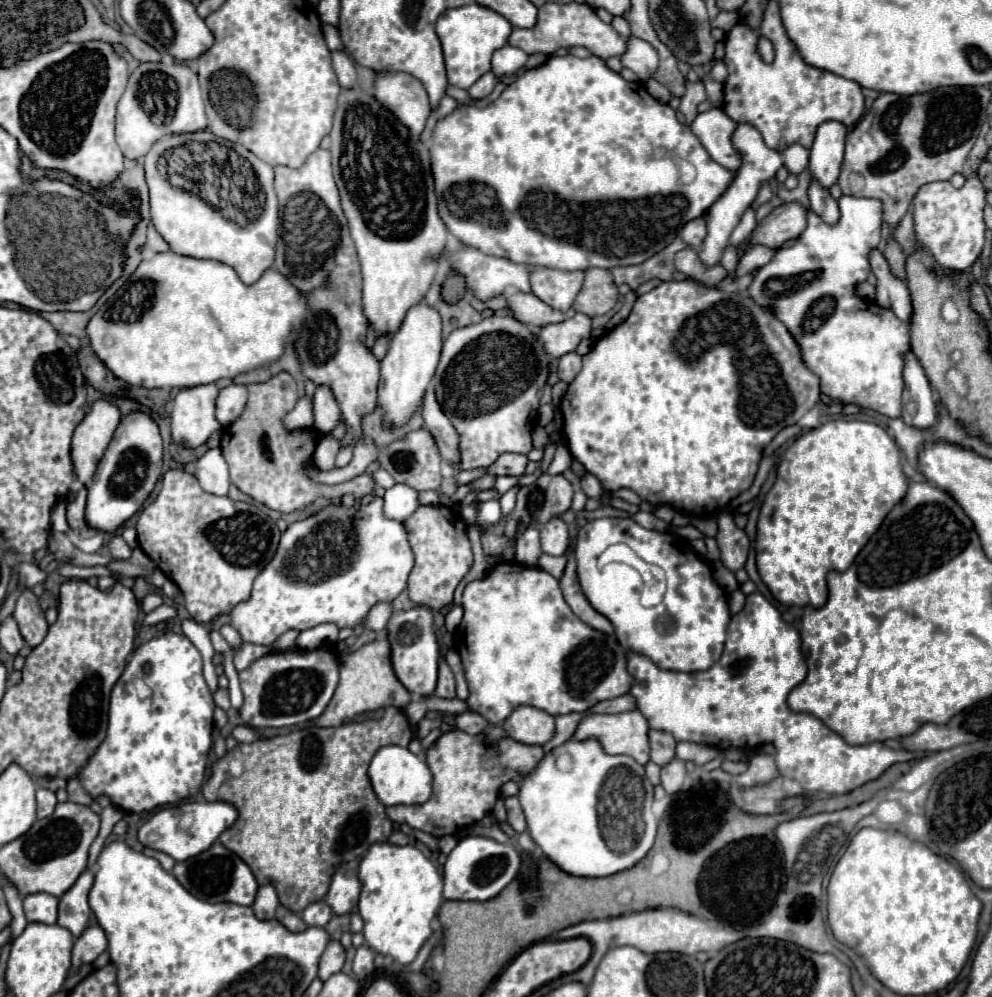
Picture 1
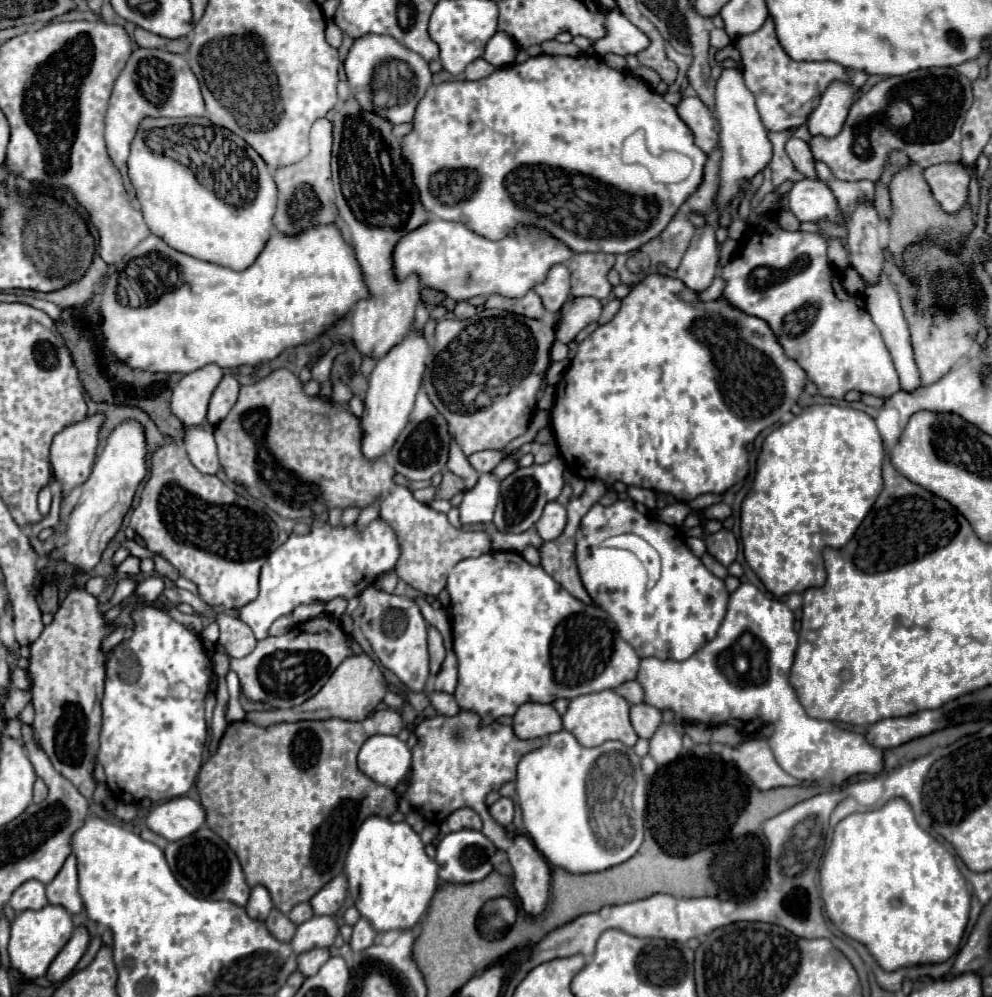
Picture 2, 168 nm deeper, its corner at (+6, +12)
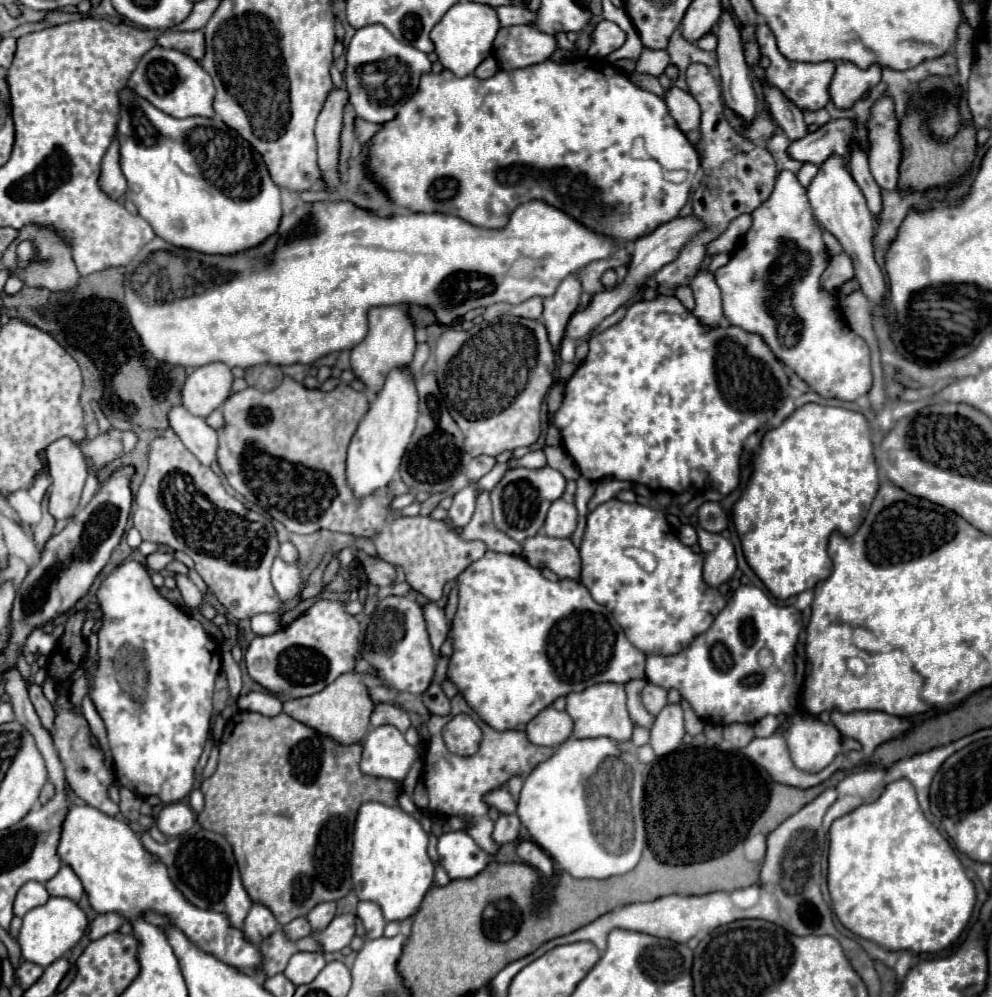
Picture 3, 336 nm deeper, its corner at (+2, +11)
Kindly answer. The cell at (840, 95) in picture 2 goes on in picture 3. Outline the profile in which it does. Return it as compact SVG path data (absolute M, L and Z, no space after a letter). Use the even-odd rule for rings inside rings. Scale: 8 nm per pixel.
M843 61L837 65L837 71L829 87L831 103L837 109L851 109L855 101L859 101L879 81L881 81L881 69L877 65L863 71L857 65Z

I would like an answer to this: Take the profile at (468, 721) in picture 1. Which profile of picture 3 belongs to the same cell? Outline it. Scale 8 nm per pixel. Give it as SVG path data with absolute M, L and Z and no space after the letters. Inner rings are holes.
M431 683L429 689L423 693L423 703L433 715L449 715L449 697L443 693L443 689L437 683Z

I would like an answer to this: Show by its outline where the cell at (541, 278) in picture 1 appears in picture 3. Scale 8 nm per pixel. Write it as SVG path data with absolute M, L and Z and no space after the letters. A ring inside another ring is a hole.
M575 275L565 277L553 297L545 297L543 319L545 319L545 327L549 331L549 341L555 347L559 347L559 343L565 335L565 325L579 307L579 297L581 297L581 283Z

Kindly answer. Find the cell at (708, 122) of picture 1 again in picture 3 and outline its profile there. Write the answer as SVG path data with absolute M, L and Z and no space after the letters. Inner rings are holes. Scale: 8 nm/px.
M671 87L665 93L665 103L671 117L677 121L677 127L687 135L687 139L697 145L701 141L701 109L691 93Z

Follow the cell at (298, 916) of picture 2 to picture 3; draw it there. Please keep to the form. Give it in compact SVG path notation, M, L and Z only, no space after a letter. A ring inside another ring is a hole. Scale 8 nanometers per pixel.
M297 917L291 923L283 925L283 931L289 939L301 939L301 937L307 937L311 933L311 925L305 917Z

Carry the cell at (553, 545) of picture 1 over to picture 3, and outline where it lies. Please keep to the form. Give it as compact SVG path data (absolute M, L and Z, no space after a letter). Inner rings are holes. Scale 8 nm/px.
M557 499L545 519L543 531L549 537L571 537L577 525L577 509L573 503L565 503L563 499Z

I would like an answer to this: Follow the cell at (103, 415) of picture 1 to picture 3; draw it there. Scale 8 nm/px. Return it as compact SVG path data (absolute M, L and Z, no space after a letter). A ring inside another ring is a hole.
M61 437L51 443L45 451L51 491L49 491L49 513L61 521L77 511L79 495L87 479L87 461L81 447L69 437Z

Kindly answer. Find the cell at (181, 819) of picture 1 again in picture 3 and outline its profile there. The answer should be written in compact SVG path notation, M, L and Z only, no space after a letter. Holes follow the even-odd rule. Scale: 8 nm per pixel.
M185 803L165 805L157 815L157 827L167 837L177 837L195 825L195 813Z

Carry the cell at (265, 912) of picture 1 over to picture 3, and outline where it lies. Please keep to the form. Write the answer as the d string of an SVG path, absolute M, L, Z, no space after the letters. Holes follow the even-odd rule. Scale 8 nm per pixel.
M253 903L253 907L249 909L245 923L243 923L243 933L247 939L251 939L253 943L261 943L265 937L269 937L269 933L273 933L279 927L275 915L261 903Z

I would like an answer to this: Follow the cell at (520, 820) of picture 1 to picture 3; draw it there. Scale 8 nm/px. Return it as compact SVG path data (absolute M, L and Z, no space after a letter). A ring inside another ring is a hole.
M515 813L511 815L499 815L499 819L495 821L495 831L493 831L493 839L503 845L503 843L511 843L519 839L519 827L521 821Z

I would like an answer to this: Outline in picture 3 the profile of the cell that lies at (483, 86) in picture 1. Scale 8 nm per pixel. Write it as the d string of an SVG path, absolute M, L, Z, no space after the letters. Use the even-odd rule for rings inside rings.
M487 57L477 69L475 69L475 75L479 77L479 79L489 79L489 77L493 77L495 73L497 73L497 61L493 59L493 57Z

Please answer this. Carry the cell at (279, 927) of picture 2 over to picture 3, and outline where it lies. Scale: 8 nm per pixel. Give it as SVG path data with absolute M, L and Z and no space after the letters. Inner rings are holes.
M277 929L273 935L269 935L265 941L259 943L259 951L263 953L263 969L261 977L273 977L281 973L287 967L287 961L297 951L319 951L319 945L311 937L303 937L297 941L289 941L285 937L283 929Z

